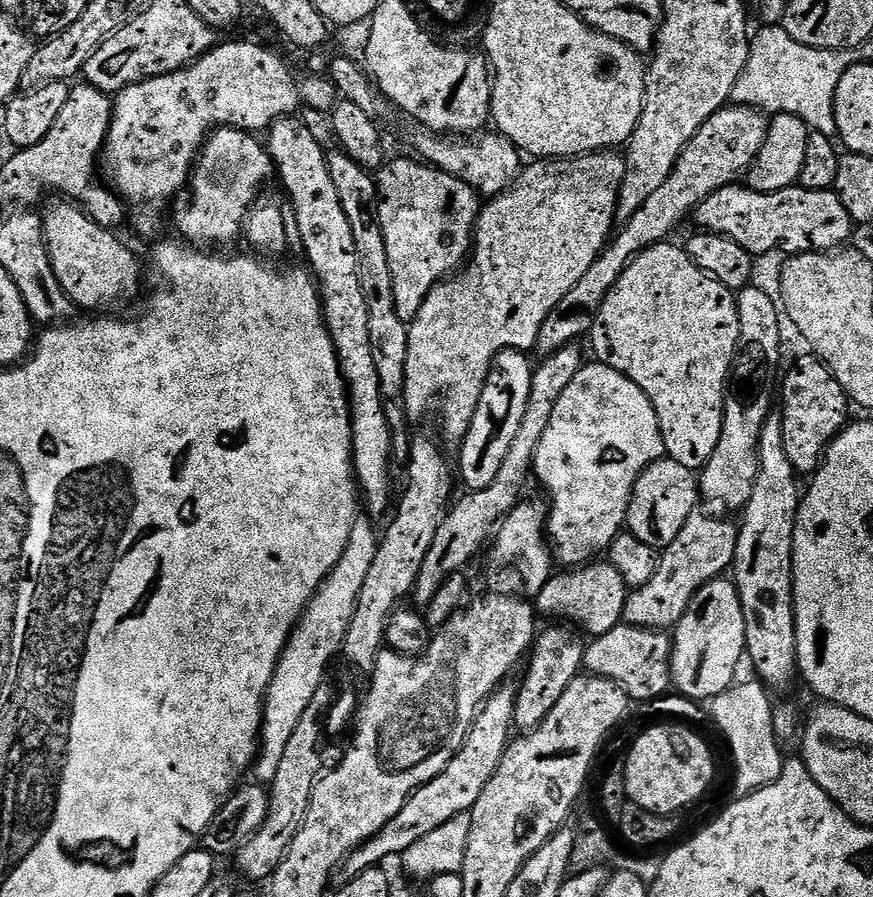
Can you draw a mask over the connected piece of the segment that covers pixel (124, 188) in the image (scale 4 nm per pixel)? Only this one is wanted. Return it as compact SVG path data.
M248 40L217 43L215 48L184 68L131 84L115 93L112 121L108 127L108 137L104 140L102 172L108 175L107 183L130 209L130 224L132 220L137 234L161 235L160 215L180 191L181 195L189 187L196 157L213 129L223 126L241 128L243 132L253 134L263 133L272 127L275 120L291 117L301 107L300 96L307 107L325 114L331 113L338 103L336 86L327 75L308 76L299 84L291 66L278 53L260 44L251 44Z

